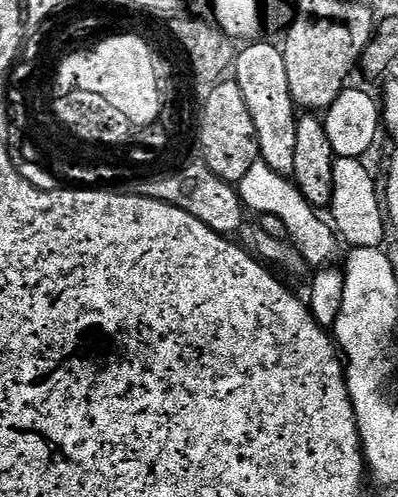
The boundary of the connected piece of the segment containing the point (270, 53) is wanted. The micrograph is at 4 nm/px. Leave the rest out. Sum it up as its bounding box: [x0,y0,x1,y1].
[233,40,297,177]

